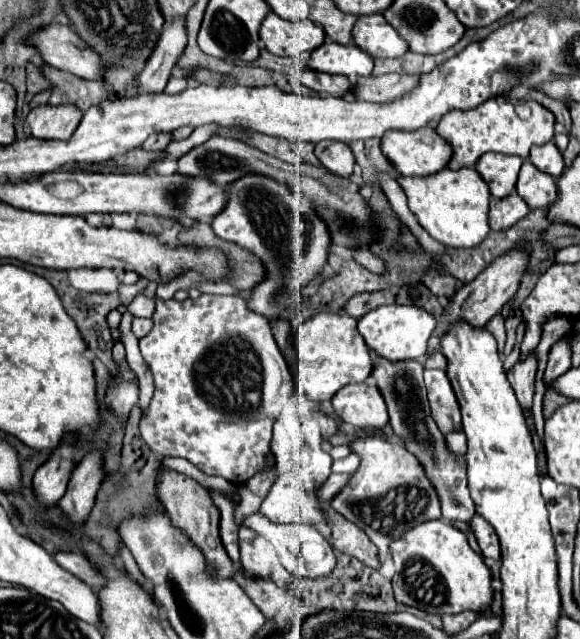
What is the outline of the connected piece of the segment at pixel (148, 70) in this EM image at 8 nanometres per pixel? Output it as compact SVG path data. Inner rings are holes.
M185 16L173 20L165 26L151 58L145 64L145 70L139 78L139 92L163 92L177 60L185 52L187 46L187 30L185 30Z

